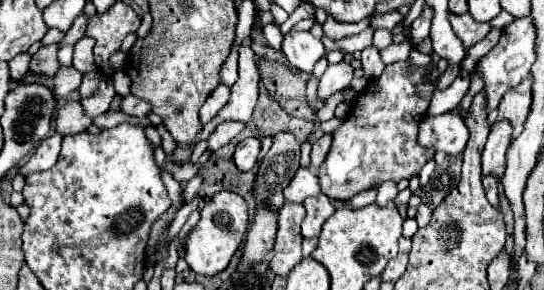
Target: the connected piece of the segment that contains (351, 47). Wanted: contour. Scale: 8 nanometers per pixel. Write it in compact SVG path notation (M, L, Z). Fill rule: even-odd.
M367 27L357 35L345 37L335 42L323 35L322 42L327 52L341 49L346 53L354 54L356 52L361 52L370 46L370 42L372 42L373 39L373 33L374 30L371 27Z

